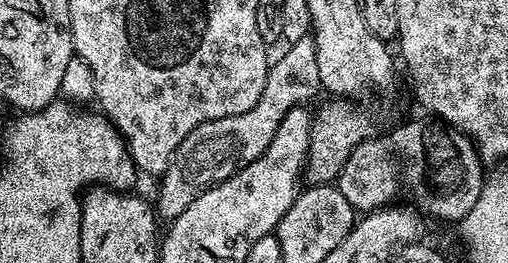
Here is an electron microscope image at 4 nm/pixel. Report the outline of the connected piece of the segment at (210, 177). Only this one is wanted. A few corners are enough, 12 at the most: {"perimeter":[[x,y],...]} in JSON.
{"perimeter":[[314,36],[267,71],[259,102],[201,123],[162,174],[157,213],[253,163],[321,93]]}

